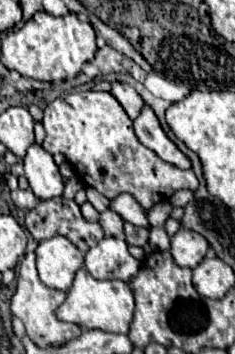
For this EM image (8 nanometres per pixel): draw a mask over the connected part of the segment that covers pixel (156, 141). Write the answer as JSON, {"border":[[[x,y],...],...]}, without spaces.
{"border":[[[144,106],[140,110],[140,116],[134,120],[134,132],[136,138],[150,150],[154,150],[162,160],[178,166],[178,168],[190,168],[190,160],[176,148],[176,144],[164,134],[156,114],[150,110],[150,106]]]}

